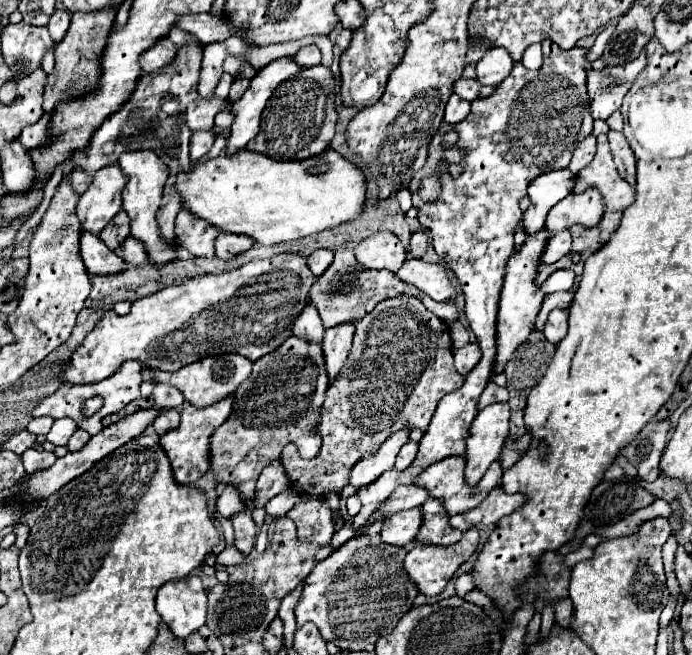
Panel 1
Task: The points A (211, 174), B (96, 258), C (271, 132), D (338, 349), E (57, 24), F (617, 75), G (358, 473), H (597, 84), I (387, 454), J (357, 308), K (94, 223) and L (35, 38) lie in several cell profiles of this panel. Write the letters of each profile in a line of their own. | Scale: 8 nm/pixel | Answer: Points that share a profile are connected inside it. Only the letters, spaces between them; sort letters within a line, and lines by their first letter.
A
B
C
D
E
F H
G I
J
K
L

